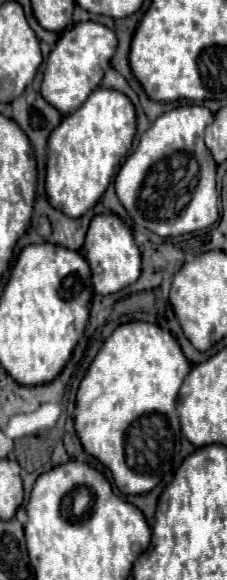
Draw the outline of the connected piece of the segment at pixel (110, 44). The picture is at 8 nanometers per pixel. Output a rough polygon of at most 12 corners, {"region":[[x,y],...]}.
{"region":[[96,21],[64,31],[46,61],[42,97],[76,111],[116,51]]}

